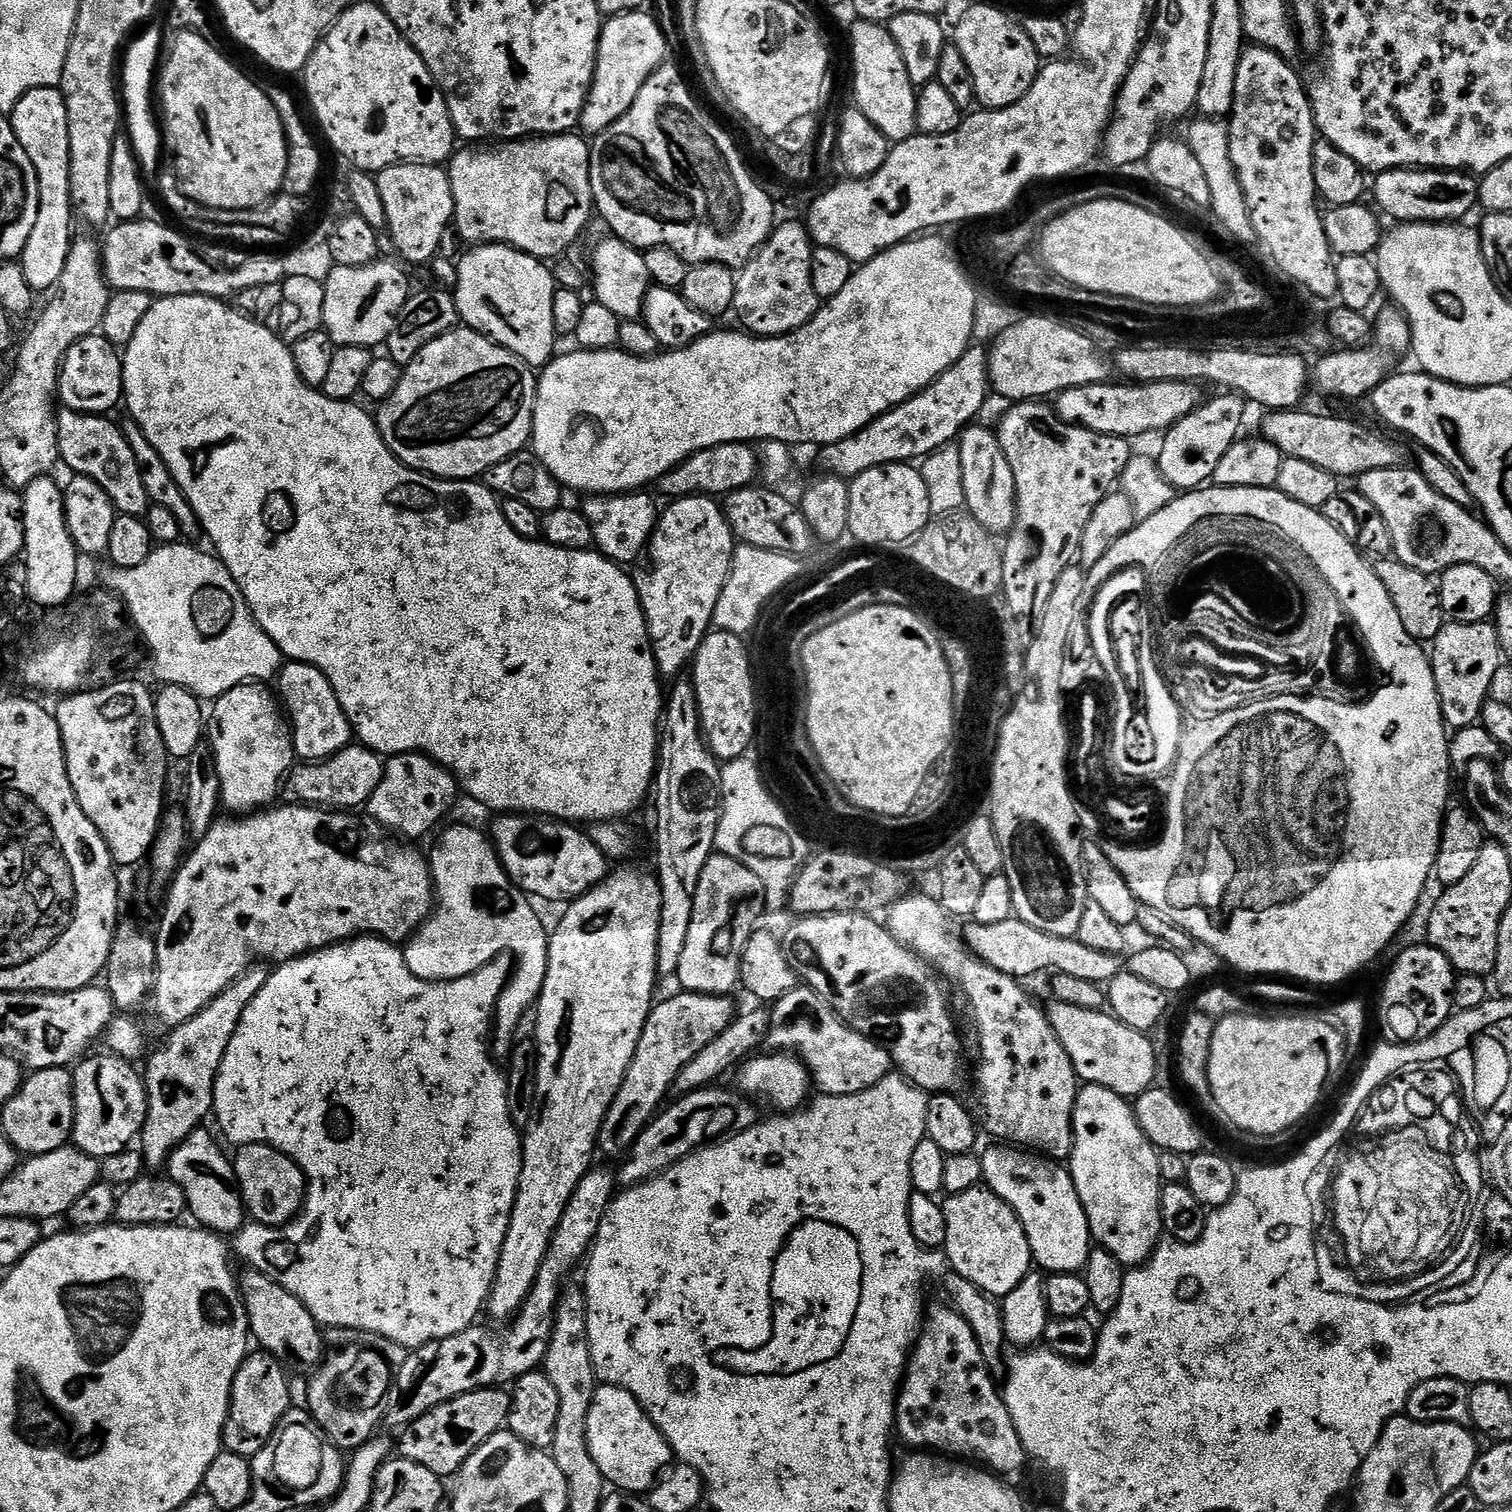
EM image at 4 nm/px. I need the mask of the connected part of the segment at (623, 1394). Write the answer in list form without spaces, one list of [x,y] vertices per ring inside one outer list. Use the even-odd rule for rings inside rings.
[[[604,1384],[596,1389],[594,1402],[588,1411],[587,1438],[589,1454],[598,1470],[605,1481],[621,1493],[647,1493],[674,1460],[671,1446],[656,1429],[656,1423],[644,1413],[644,1407],[629,1392],[615,1388],[613,1384]]]

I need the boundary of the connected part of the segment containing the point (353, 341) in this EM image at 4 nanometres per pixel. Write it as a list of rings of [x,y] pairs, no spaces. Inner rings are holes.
[[[381,258],[370,266],[333,267],[324,280],[326,310],[324,328],[333,344],[337,346],[362,346],[379,349],[394,330],[402,306],[408,300],[408,276],[399,263],[391,264]],[[397,264],[397,265],[396,265]],[[400,268],[401,269],[400,269]]]

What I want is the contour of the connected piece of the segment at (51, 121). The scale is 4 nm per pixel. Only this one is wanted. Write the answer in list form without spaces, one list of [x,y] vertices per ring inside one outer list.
[[[40,98],[25,99],[22,106],[11,112],[10,119],[18,142],[22,142],[22,150],[26,150],[34,166],[34,174],[38,174],[38,218],[18,262],[33,293],[40,294],[55,289],[60,283],[74,239],[74,209],[70,182],[70,118],[66,114],[66,102],[63,98],[36,99]]]

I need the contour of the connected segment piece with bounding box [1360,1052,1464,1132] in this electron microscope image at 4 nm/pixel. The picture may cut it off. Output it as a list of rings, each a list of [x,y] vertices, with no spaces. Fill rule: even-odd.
[[[1448,1052],[1448,1056],[1440,1056],[1440,1060],[1408,1060],[1408,1064],[1400,1064],[1400,1068],[1392,1068],[1364,1100],[1360,1100],[1360,1108],[1412,1108],[1408,1110],[1408,1122],[1422,1122],[1422,1126],[1432,1128],[1432,1132],[1448,1132],[1438,1130],[1436,1120],[1450,1118],[1452,1114],[1434,1114],[1432,1110],[1452,1110],[1460,1108],[1464,1096],[1460,1092],[1452,1092],[1452,1076],[1456,1076],[1456,1068],[1452,1068],[1452,1060],[1456,1060],[1456,1052]],[[1426,1112],[1426,1114],[1424,1114]],[[1434,1120],[1434,1122],[1428,1122]]]

